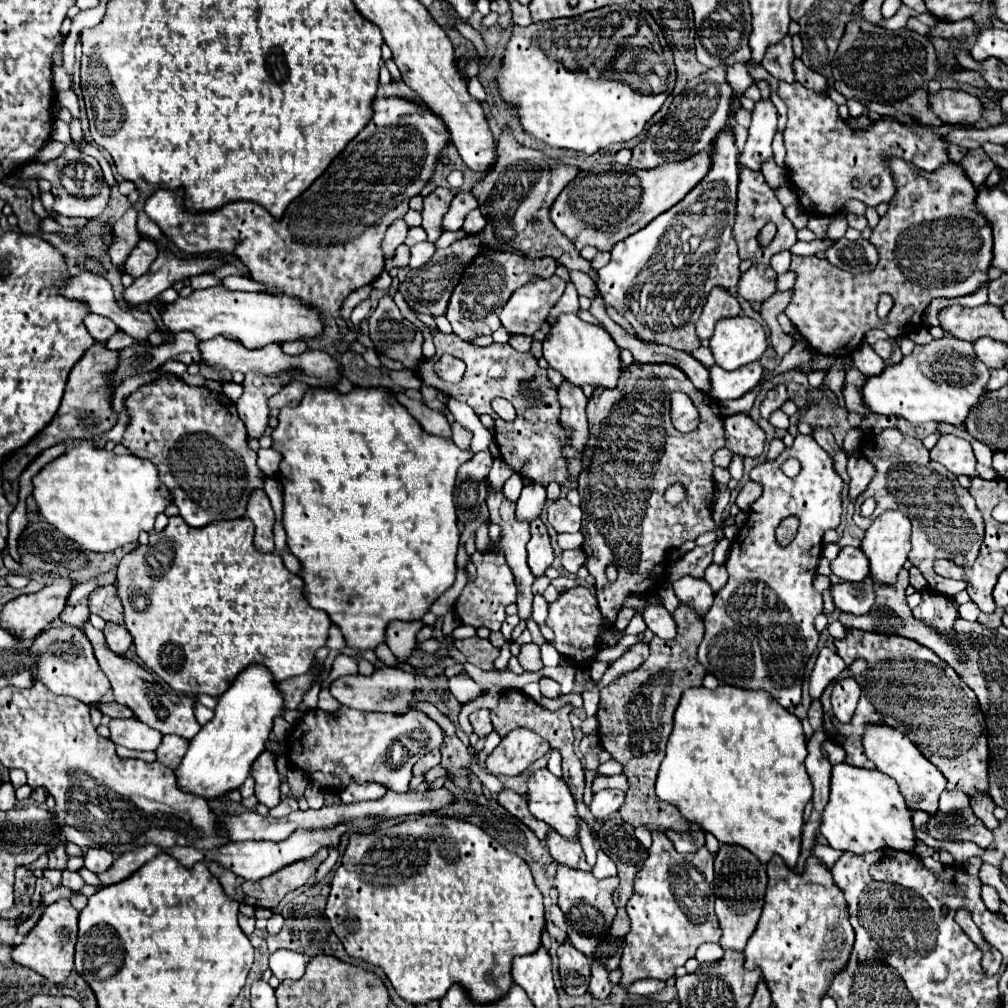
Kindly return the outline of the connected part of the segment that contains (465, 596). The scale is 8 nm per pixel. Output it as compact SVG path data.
M475 551L471 555L471 559L475 563L475 575L467 573L467 585L465 585L463 593L459 595L453 609L455 609L457 617L461 619L461 623L497 631L497 629L501 629L501 623L505 621L505 607L509 603L515 603L515 597L517 597L517 585L515 585L513 573L511 573L509 565L505 563L503 555L499 555L497 551L485 551L485 553Z

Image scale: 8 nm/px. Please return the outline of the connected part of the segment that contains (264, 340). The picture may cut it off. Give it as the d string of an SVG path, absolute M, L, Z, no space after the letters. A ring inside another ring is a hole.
M221 285L193 291L187 299L177 299L175 303L165 303L161 307L163 325L175 335L181 331L191 331L197 339L213 339L215 335L225 335L229 339L241 341L249 349L263 347L273 341L293 341L303 337L315 337L323 331L319 313L301 305L301 301L291 297L275 297L269 293L245 293L229 291Z

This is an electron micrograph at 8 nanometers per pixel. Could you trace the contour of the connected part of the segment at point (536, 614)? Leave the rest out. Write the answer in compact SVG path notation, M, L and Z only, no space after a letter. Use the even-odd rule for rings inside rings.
M536 594L533 598L532 604L532 619L541 624L546 621L548 616L548 603L542 595Z

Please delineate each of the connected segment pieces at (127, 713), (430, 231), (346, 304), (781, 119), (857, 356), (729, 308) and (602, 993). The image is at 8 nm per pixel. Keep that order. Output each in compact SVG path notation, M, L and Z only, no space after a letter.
M115 701L113 703L97 703L97 705L93 705L95 709L99 709L103 715L109 715L111 719L113 717L133 717L133 711L131 709L127 709L125 705L117 705Z
M443 187L431 191L431 193L423 199L423 211L421 211L423 223L421 223L421 227L425 229L427 239L429 239L431 243L433 243L433 241L439 237L439 233L441 233L439 223L441 223L441 217L447 213L451 199L453 199L453 191L451 191L451 189L443 189Z
M370 285L363 286L351 293L343 302L340 312L349 328L353 326L350 320L352 311L360 302L366 300L370 296L372 289Z
M772 90L770 93L770 100L777 108L777 114L778 114L777 130L783 131L785 129L785 125L787 122L787 111L788 111L787 106L785 105L783 100Z
M861 343L857 351L853 351L853 365L863 373L863 375L875 375L883 371L883 359L873 351L869 343Z
M713 287L707 297L707 303L701 311L701 317L695 323L699 339L709 339L713 335L713 327L719 319L735 317L739 313L741 313L741 307L739 307L737 299L727 289Z
M601 957L593 959L593 967L591 967L591 983L589 983L589 991L597 997L597 999L605 999L611 993L613 983L609 981L609 971L605 967L605 963L601 961Z

